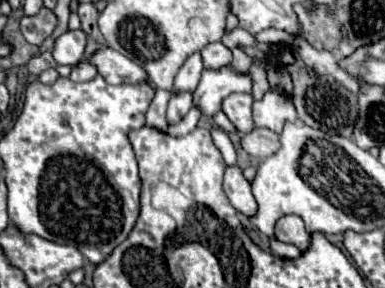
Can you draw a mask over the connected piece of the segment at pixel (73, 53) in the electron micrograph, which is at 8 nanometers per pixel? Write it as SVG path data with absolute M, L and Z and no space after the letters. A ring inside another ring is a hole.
M67 30L55 42L55 48L53 48L55 62L59 66L75 66L75 64L79 64L83 60L85 44L87 44L87 36L85 36L83 30L75 30L75 32Z

